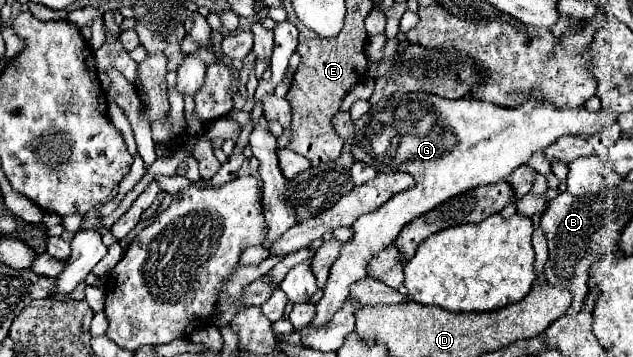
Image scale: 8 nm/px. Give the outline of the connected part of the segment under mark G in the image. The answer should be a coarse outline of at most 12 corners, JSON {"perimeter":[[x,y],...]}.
{"perimeter":[[423,92],[381,98],[347,148],[417,184],[355,220],[311,324],[405,224],[509,178],[615,112]]}

